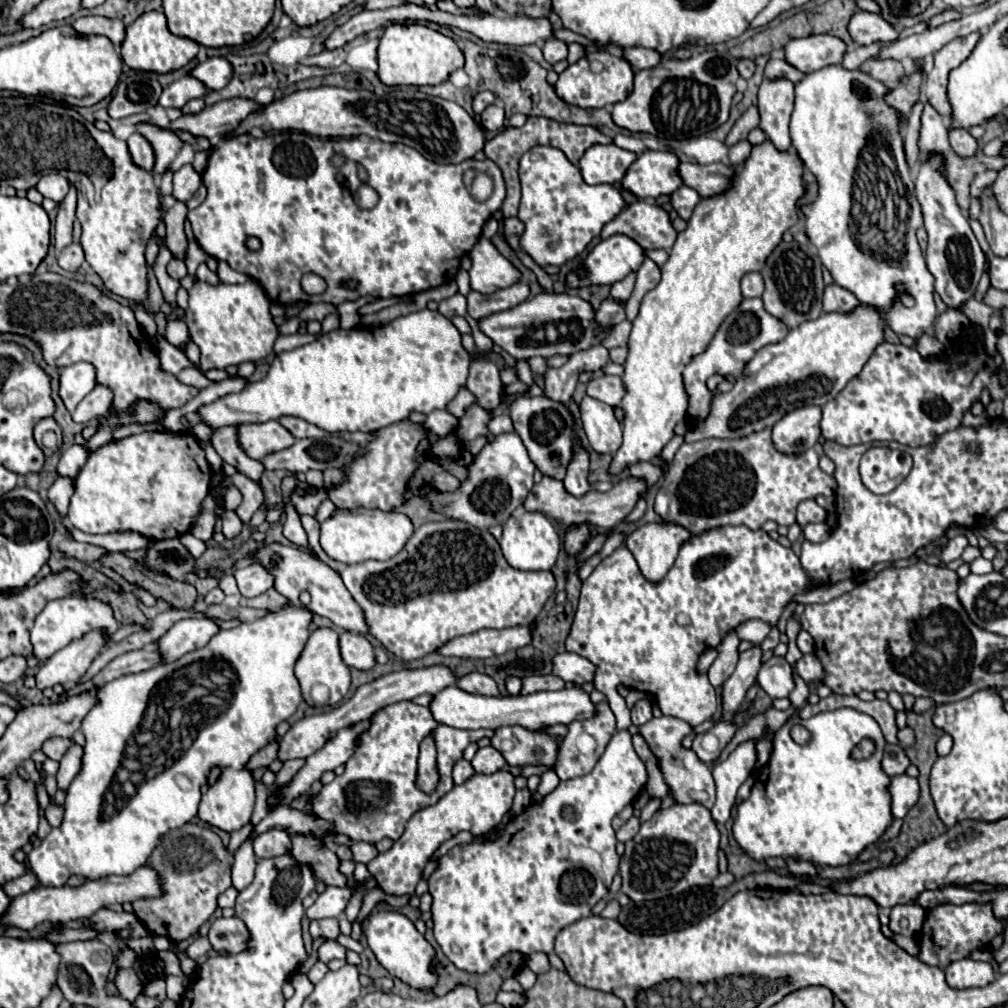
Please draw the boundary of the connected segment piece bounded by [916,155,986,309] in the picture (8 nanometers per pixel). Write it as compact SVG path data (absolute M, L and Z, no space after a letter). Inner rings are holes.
M932 155L922 167L916 177L916 197L922 207L924 217L924 229L928 233L928 245L926 245L926 263L932 275L936 277L936 293L942 297L942 301L958 309L962 303L974 297L974 291L978 287L978 281L982 277L984 269L984 253L972 233L972 227L962 215L952 187L946 183L946 179L938 173L938 165L942 163L940 155Z

